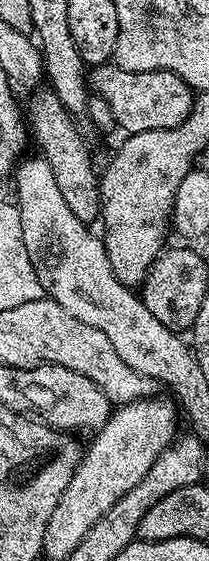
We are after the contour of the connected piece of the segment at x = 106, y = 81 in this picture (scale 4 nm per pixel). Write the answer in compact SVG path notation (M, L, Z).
M107 62L94 66L87 79L95 94L111 105L118 128L131 135L151 129L175 129L193 108L193 88L170 71L128 71Z

